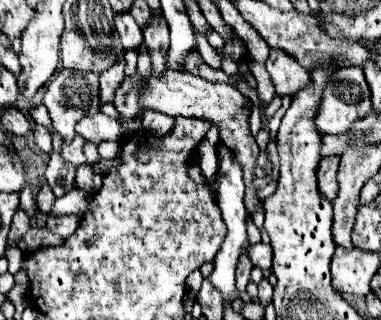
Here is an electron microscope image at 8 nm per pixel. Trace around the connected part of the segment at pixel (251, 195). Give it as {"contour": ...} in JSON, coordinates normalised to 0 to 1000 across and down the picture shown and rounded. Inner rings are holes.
{"contour":[[[438,213],[412,250],[370,250],[365,225],[354,225],[349,238],[333,238],[318,256],[318,269],[302,288],[297,325],[312,344],[312,356],[328,369],[344,369],[381,344],[423,344],[444,363],[501,363],[501,369],[549,375],[554,388],[575,394],[585,450],[596,450],[617,475],[617,506],[638,525],[638,563],[648,581],[648,594],[643,594],[648,663],[664,669],[685,644],[685,625],[675,613],[680,594],[664,581],[680,456],[654,413],[654,306],[638,300],[622,275],[612,275],[601,263],[559,263],[533,244],[522,250],[522,238],[507,238],[491,225],[465,225],[449,213]]]}

